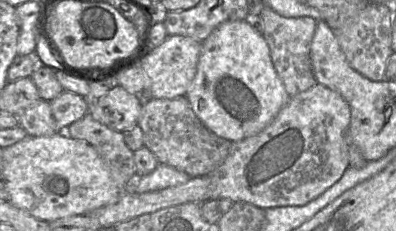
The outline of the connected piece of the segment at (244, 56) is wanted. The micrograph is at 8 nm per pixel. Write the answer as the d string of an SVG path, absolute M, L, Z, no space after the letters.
M245 20L223 22L202 41L197 72L187 90L186 97L201 123L217 136L230 142L261 132L290 99L274 68L270 48L263 34L256 31Z

